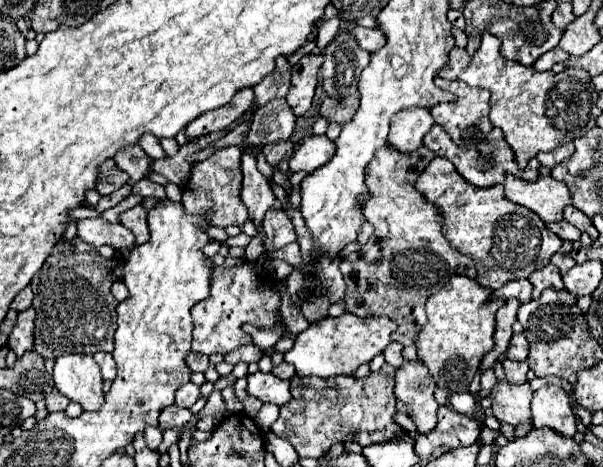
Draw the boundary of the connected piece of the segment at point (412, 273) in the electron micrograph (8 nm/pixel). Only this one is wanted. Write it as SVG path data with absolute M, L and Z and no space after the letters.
M385 146L375 152L375 158L365 168L369 198L363 200L361 206L365 220L373 224L375 230L359 252L343 258L339 264L347 284L345 310L355 316L385 314L395 320L397 330L393 332L393 340L403 346L415 344L417 332L427 322L427 296L443 286L445 276L477 276L473 260L455 252L455 248L447 244L443 228L439 228L439 212L415 192L415 180L433 158L435 152L427 146L413 152L399 152L393 146Z

